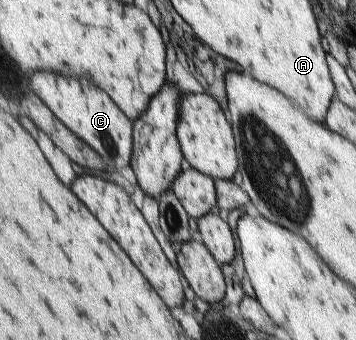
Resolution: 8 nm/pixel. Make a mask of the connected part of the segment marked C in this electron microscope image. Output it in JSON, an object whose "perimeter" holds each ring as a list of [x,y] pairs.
{"perimeter":[[[34,72],[29,91],[34,92],[49,109],[87,146],[93,148],[106,163],[107,170],[127,167],[133,157],[134,123],[122,109],[95,84],[74,77],[59,77],[53,72]]]}

